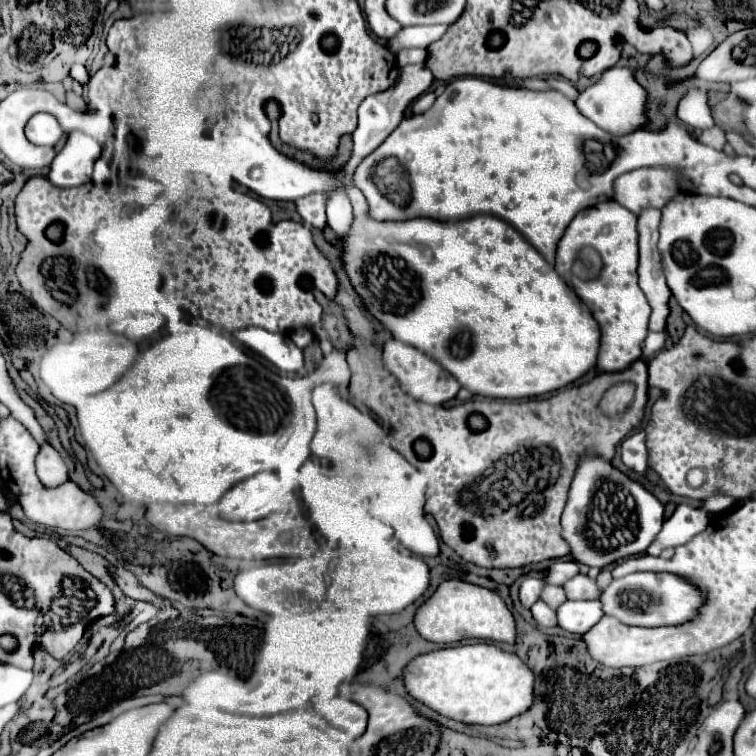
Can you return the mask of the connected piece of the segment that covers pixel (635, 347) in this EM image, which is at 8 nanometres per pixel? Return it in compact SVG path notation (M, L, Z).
M615 200L599 202L597 206L581 210L571 224L567 226L563 238L557 242L555 254L555 270L561 278L575 290L575 294L589 306L591 314L601 326L601 352L597 360L597 368L601 372L621 372L629 364L641 358L641 344L647 336L647 322L651 314L651 306L637 284L637 266L639 266L639 248L637 248L637 216L623 208Z

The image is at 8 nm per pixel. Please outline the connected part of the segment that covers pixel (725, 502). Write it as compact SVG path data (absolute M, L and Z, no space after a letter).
M715 494L715 496L711 496L711 498L707 498L707 500L703 502L703 508L705 508L707 512L715 514L715 512L723 512L723 510L731 508L731 504L733 504L733 502L735 502L735 500L733 500L733 498L729 498L729 496Z

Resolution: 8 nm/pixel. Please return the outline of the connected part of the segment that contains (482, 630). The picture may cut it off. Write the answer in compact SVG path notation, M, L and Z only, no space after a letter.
M451 578L443 582L437 588L437 592L417 610L415 628L425 640L431 640L437 644L451 644L467 638L513 644L517 638L515 618L513 618L513 612L507 608L505 600L493 590L463 582L459 578Z

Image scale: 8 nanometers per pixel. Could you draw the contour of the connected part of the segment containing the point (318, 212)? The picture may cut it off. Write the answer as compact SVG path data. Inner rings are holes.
M313 192L305 198L297 198L295 206L297 212L301 214L301 218L305 222L311 222L311 226L317 226L319 230L323 230L327 226L327 218L325 218L325 196L321 192Z

